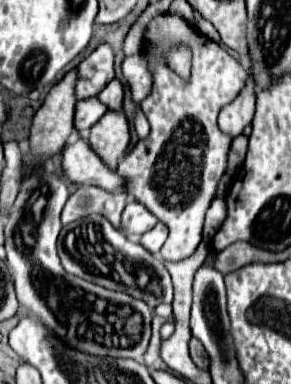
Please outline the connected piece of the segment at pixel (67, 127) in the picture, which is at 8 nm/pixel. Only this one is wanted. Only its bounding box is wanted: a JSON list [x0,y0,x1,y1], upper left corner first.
[30,70,78,158]

